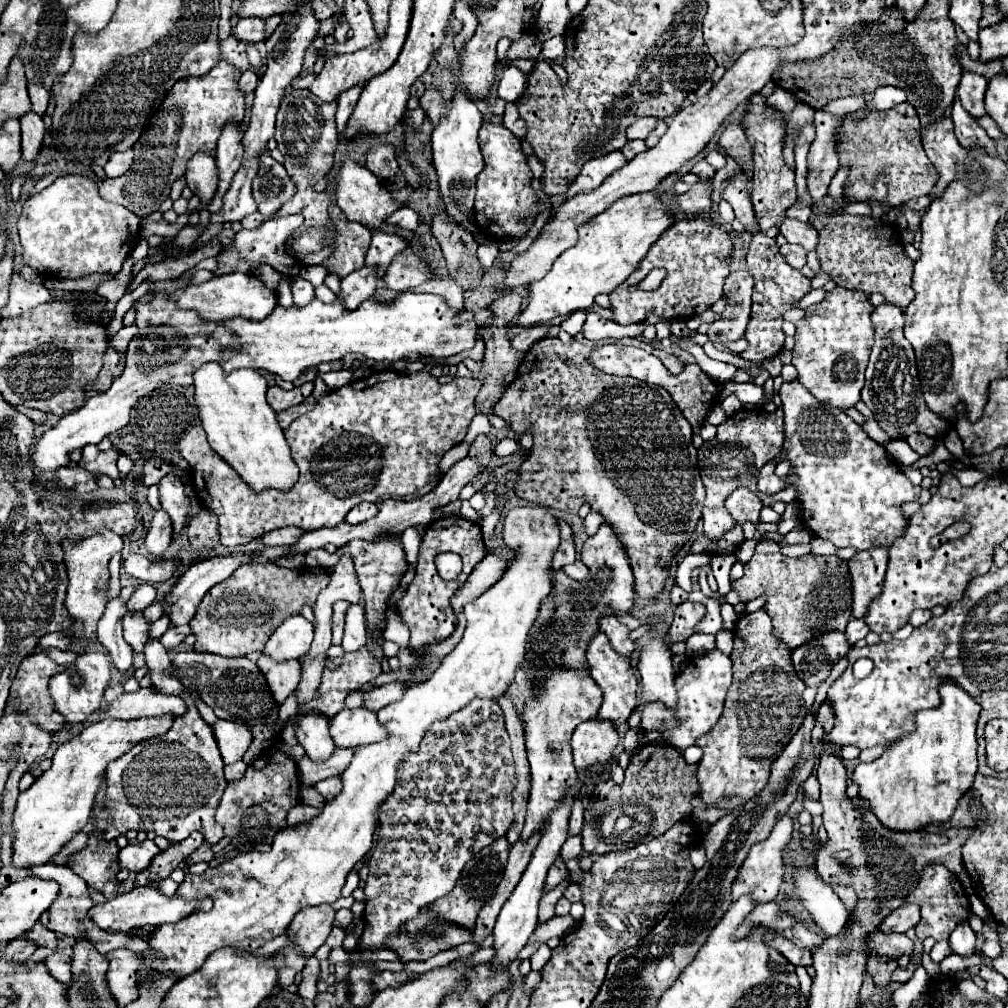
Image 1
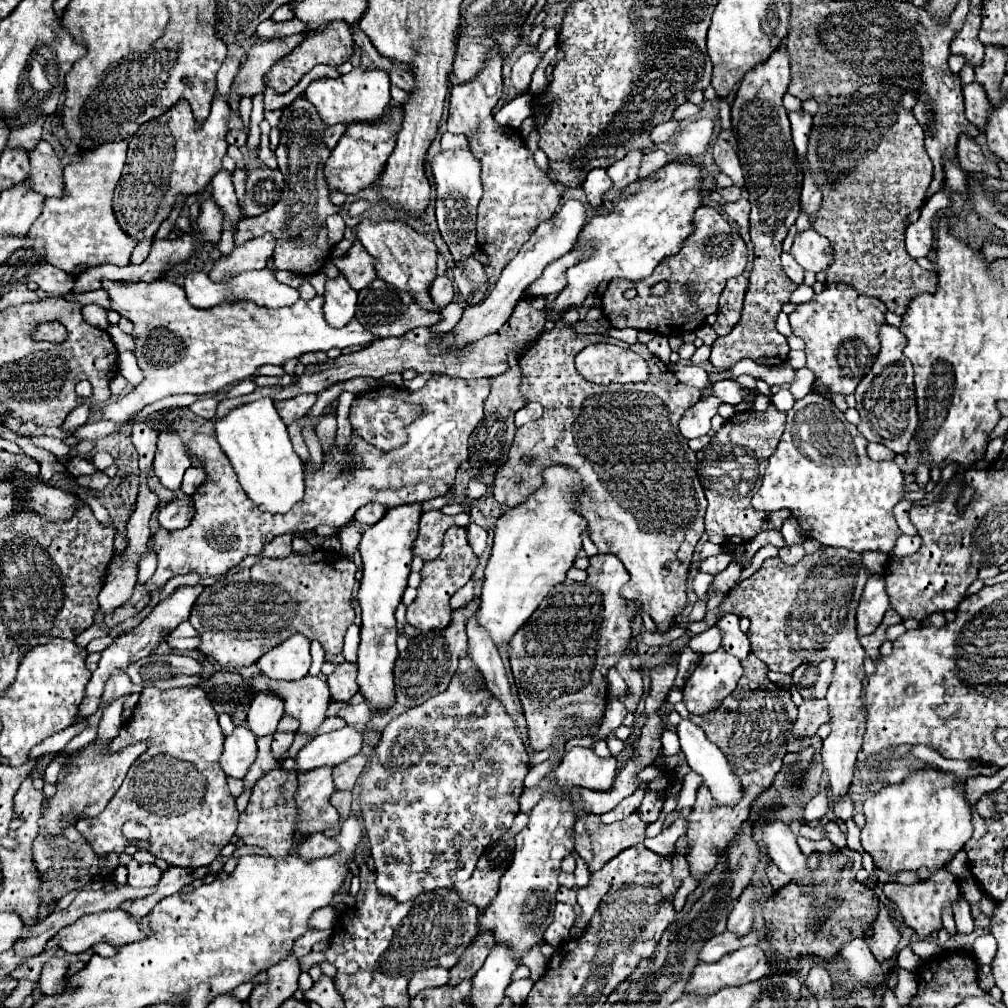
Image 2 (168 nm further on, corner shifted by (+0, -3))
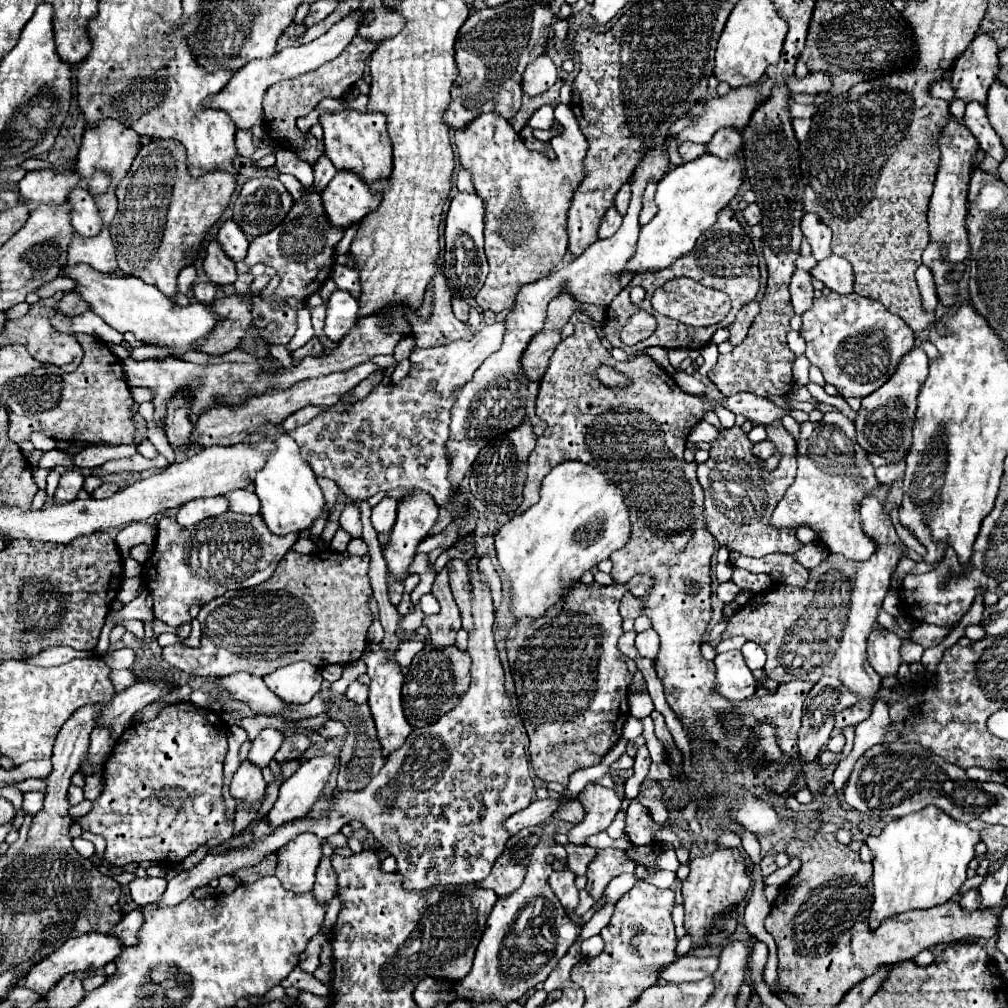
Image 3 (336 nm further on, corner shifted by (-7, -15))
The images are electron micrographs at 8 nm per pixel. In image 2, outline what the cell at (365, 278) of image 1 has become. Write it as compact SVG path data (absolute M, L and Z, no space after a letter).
M340 274L338 278L326 280L324 292L324 314L332 328L342 328L356 314L356 292L350 288L348 280Z

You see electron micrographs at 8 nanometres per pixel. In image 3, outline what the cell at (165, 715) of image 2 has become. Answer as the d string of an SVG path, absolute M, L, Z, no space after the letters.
M191 702L165 706L153 720L131 724L113 748L103 770L103 790L93 800L89 814L77 818L83 832L105 838L105 860L115 866L151 860L163 866L183 862L191 852L207 840L227 842L233 836L235 822L225 812L223 796L223 760L227 752L227 736L219 724L219 714L199 712Z

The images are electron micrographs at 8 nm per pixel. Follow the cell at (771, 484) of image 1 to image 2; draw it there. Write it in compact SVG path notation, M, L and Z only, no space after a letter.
M808 394L806 398L802 400L796 400L794 408L788 412L788 420L786 420L786 430L782 434L782 440L776 448L776 452L770 456L770 462L768 462L768 468L766 468L766 474L764 474L764 482L762 482L762 488L758 490L758 494L754 494L752 498L752 506L754 510L758 512L776 512L776 510L790 510L794 518L798 518L802 530L806 532L808 538L814 538L818 540L820 544L824 546L842 546L846 550L854 550L854 552L868 552L868 550L878 550L878 552L890 552L896 544L896 540L902 536L902 530L898 528L896 520L894 520L894 514L892 514L892 508L900 502L900 498L906 494L904 492L904 476L900 472L900 468L894 464L894 462L874 462L868 458L866 454L866 440L864 436L856 430L854 424L850 424L846 418L844 418L844 412L840 412L828 398L820 396L820 394Z

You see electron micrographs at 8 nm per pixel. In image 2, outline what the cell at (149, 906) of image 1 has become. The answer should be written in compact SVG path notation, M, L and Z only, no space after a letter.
M124 910L100 912L92 916L82 916L76 924L62 928L48 944L50 948L62 948L70 954L80 954L92 948L96 942L108 942L112 946L124 946L130 942L140 942L148 936L138 928L138 922L132 920Z

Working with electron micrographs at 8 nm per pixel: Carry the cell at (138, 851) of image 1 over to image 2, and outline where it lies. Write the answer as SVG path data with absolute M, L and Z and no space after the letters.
M132 860L128 864L128 884L134 888L154 886L154 884L158 884L160 876L162 876L162 872L154 864L140 864L136 860Z

